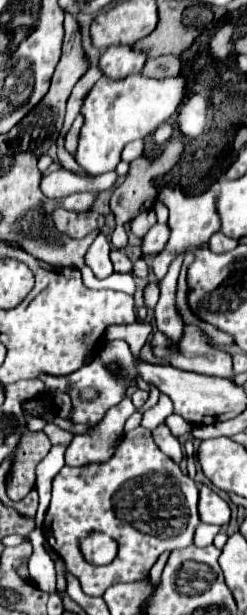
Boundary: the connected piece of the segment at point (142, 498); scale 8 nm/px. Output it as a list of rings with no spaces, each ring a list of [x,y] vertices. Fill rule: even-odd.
[[[138,426],[126,434],[122,444],[116,448],[114,456],[108,462],[88,464],[82,468],[64,466],[62,472],[54,478],[52,502],[48,508],[48,518],[44,518],[44,536],[52,550],[62,556],[66,570],[72,572],[86,596],[102,596],[112,584],[118,582],[138,582],[148,578],[150,568],[162,552],[172,552],[176,548],[186,548],[194,542],[194,530],[200,524],[196,510],[198,504],[198,486],[182,474],[182,470],[154,444],[150,430]],[[178,518],[182,524],[168,524],[168,520]],[[92,532],[108,534],[118,542],[118,554],[110,564],[90,564],[80,552],[80,540]]]

